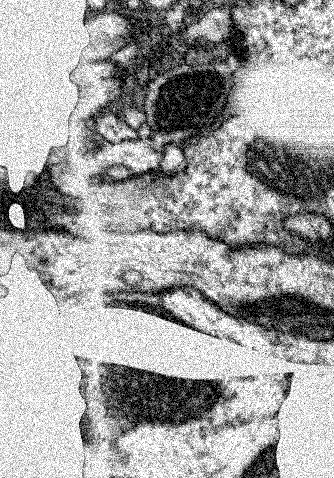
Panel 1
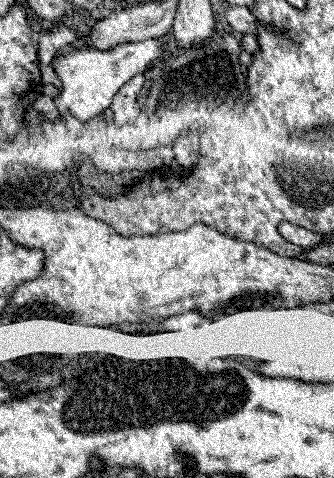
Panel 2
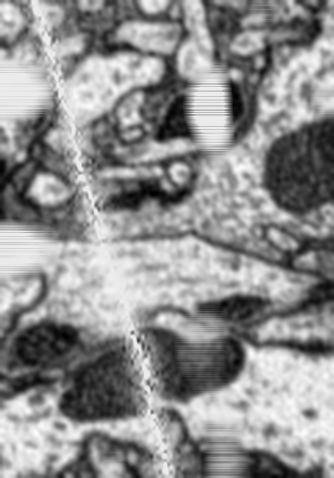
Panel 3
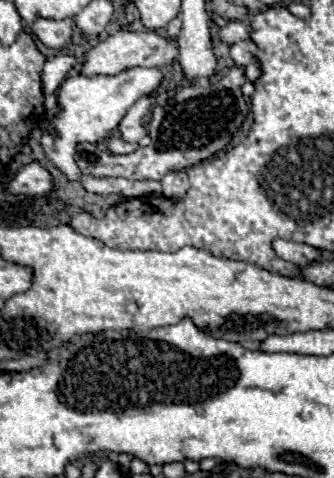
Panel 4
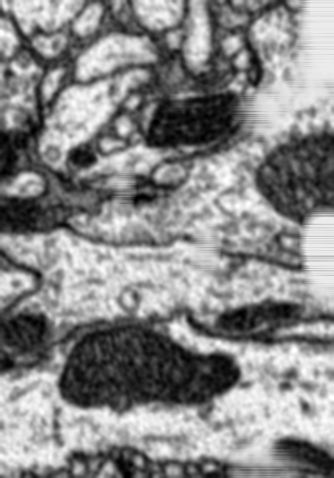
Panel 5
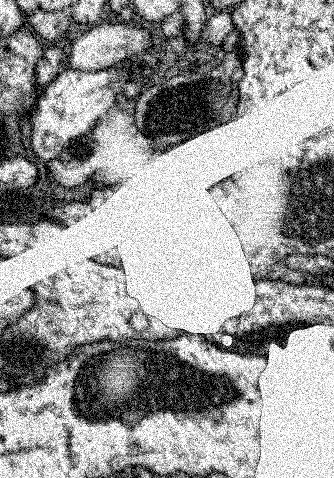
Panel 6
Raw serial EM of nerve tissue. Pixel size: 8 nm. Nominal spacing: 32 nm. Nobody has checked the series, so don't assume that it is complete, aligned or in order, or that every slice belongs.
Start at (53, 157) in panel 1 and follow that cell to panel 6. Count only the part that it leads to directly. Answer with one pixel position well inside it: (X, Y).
(73, 105)

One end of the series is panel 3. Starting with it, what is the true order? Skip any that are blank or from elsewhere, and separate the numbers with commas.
3, 2, 4, 5, 6, 1

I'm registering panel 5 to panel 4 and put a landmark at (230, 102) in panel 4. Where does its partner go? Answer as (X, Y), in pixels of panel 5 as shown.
(234, 104)

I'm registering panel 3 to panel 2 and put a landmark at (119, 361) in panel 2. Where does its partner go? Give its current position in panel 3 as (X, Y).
(117, 356)

